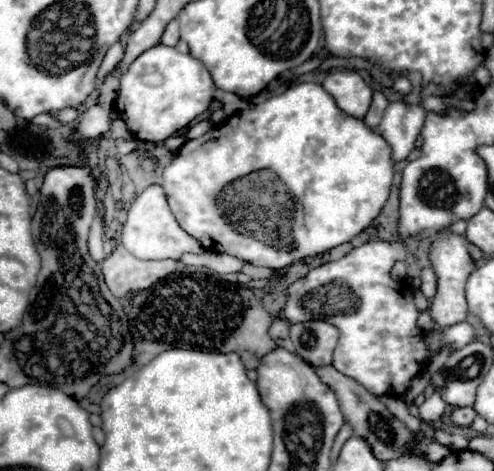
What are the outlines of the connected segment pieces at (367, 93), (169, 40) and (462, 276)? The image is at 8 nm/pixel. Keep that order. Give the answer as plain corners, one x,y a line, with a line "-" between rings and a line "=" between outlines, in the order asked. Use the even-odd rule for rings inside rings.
356,71
328,73
322,87
334,97
336,105
350,117
362,119
372,103
372,89
=
172,19
168,23
168,27
166,27
164,35
162,35
162,43
164,45
170,45
170,47
174,47
178,43
178,21
176,19
=
442,229
432,241
428,257
430,257
432,269
434,269
436,277
438,277
438,291
436,291
436,295
434,295
432,303
430,303
432,319
440,327
448,327
448,325
464,321
466,315
468,315
468,305
466,305
466,297
464,297
464,285
466,285
470,273
476,267
474,261
470,259
470,255
468,255
464,235
456,235
456,233
448,231
448,229

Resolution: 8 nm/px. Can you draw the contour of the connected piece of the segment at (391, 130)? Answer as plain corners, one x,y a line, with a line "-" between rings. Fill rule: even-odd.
396,101
386,107
378,133
390,145
394,163
404,161
410,155
424,125
424,119
426,111
420,105
408,105
404,101

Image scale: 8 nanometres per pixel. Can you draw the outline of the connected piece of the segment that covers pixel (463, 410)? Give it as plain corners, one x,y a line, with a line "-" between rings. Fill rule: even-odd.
458,407
452,411
452,423
454,425
460,425
460,427
470,427
470,423
474,421
476,417
476,411
472,407

